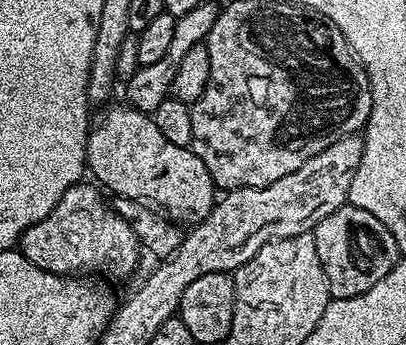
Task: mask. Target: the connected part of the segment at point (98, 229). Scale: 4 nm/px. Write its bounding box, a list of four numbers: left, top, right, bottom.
[17,181,141,279]

